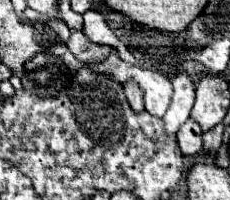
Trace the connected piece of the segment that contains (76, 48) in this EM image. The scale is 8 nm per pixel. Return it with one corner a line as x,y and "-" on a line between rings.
72,31
68,39
68,49
80,63
100,63
106,59
106,53
110,53
108,45
98,45
90,41
82,31

